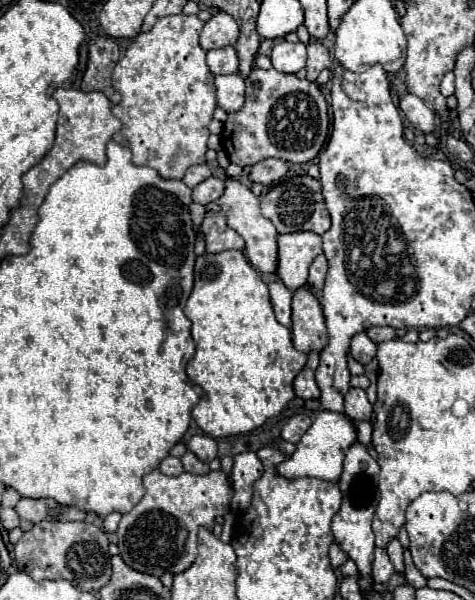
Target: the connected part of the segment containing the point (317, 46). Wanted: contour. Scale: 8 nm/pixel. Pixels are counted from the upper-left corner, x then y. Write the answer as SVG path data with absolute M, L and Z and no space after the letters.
M309 42L307 44L307 80L309 82L315 82L315 78L319 76L321 70L329 68L331 64L331 56L329 56L329 50L321 44L321 42Z

